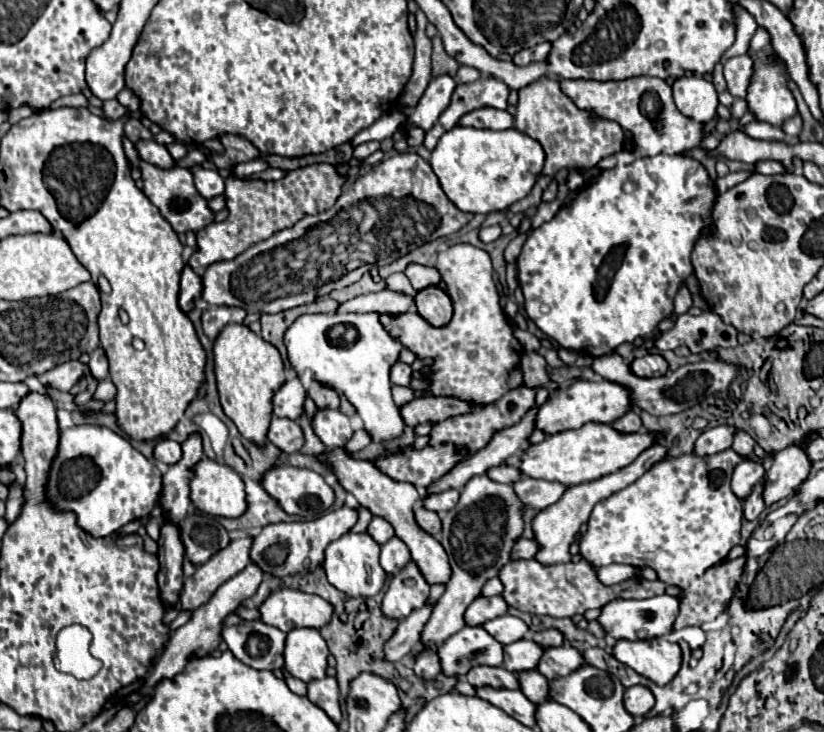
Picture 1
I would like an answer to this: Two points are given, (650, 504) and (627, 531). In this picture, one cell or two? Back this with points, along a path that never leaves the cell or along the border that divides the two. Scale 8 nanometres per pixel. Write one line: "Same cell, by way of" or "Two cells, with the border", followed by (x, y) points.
Same cell, by way of (636, 519)

